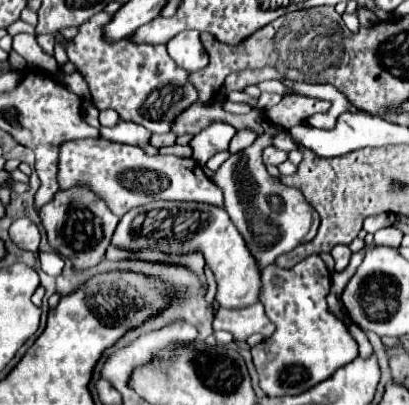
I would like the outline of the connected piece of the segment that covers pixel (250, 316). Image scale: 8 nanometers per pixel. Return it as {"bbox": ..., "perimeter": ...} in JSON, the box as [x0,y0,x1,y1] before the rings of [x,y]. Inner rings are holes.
{"bbox":[217,303,275,341],"perimeter":[[[261,303],[243,309],[225,309],[217,311],[217,331],[229,331],[235,341],[245,341],[253,333],[261,333],[263,337],[271,337],[275,325],[265,315]]]}

